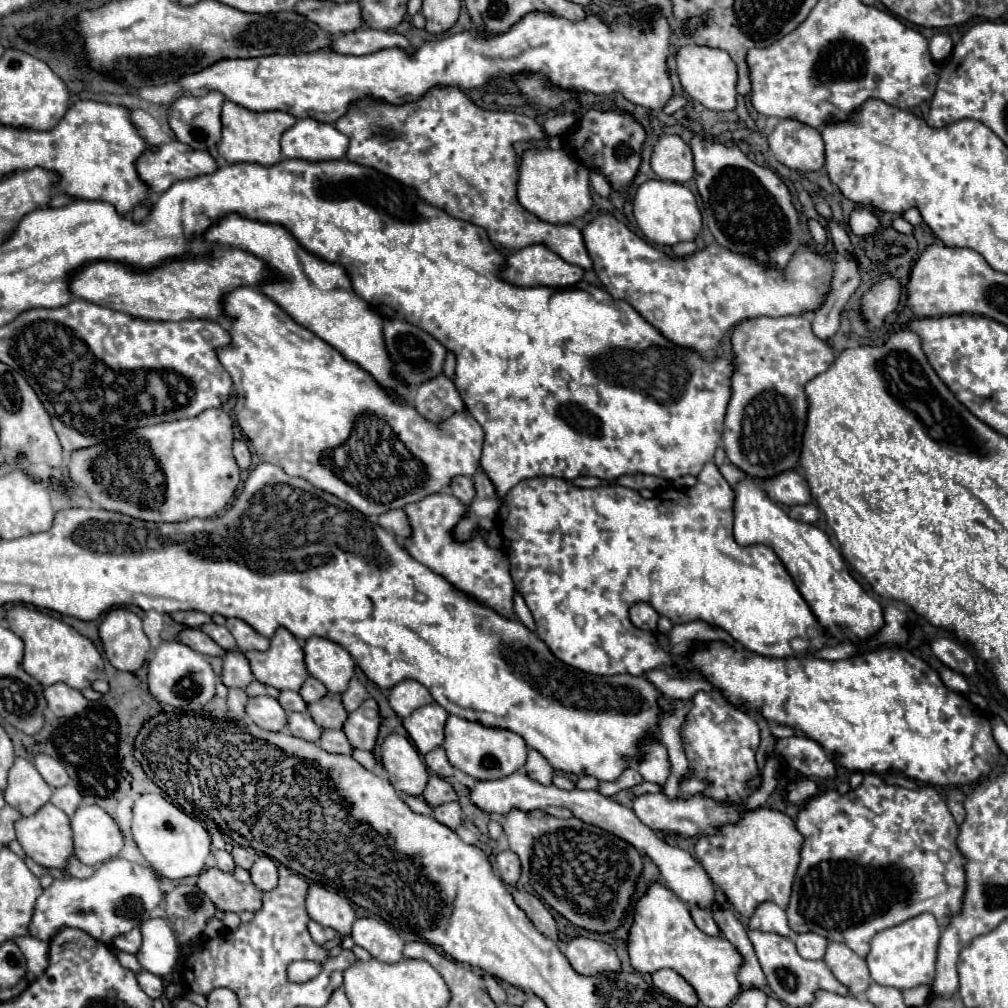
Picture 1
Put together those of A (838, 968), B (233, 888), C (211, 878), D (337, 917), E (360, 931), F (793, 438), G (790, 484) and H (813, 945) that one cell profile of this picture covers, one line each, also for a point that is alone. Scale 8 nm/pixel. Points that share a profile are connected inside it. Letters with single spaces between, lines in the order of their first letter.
A
B C
D
E
F
G
H

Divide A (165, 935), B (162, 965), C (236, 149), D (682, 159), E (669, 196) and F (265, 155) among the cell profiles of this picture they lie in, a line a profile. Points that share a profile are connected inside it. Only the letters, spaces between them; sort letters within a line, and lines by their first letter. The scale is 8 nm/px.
A B
C F
D
E

